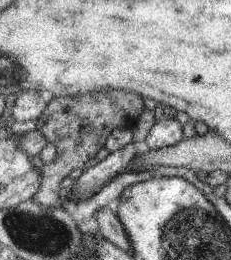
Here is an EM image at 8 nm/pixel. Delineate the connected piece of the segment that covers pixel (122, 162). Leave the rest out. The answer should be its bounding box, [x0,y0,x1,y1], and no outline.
[67,142,148,203]

